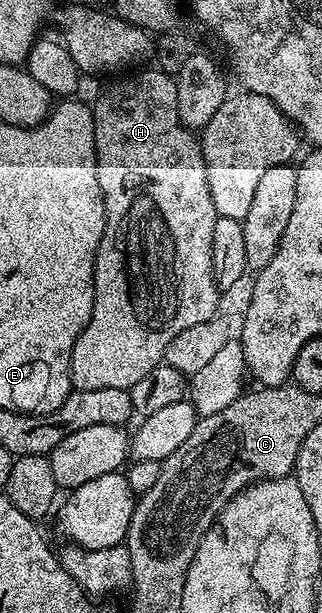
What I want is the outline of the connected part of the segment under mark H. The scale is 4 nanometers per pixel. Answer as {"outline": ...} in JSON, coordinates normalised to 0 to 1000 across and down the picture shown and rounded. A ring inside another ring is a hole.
{"outline":[[[438,113],[422,119],[391,121],[366,135],[351,135],[286,170],[289,215],[295,217],[295,250],[301,251],[301,287],[307,308],[326,330],[326,378],[295,419],[289,440],[289,502],[273,530],[245,543],[220,576],[214,622],[236,636],[270,635],[382,635],[398,638],[469,602],[503,597],[512,571],[568,537],[593,537],[593,530],[630,530],[630,524],[665,519],[677,512],[689,476],[674,465],[661,444],[661,395],[668,393],[668,361],[680,356],[655,325],[655,302],[643,302],[643,276],[637,258],[624,248],[621,225],[590,209],[571,207],[556,191],[556,165],[550,163],[550,131],[534,121],[497,113]]]}

